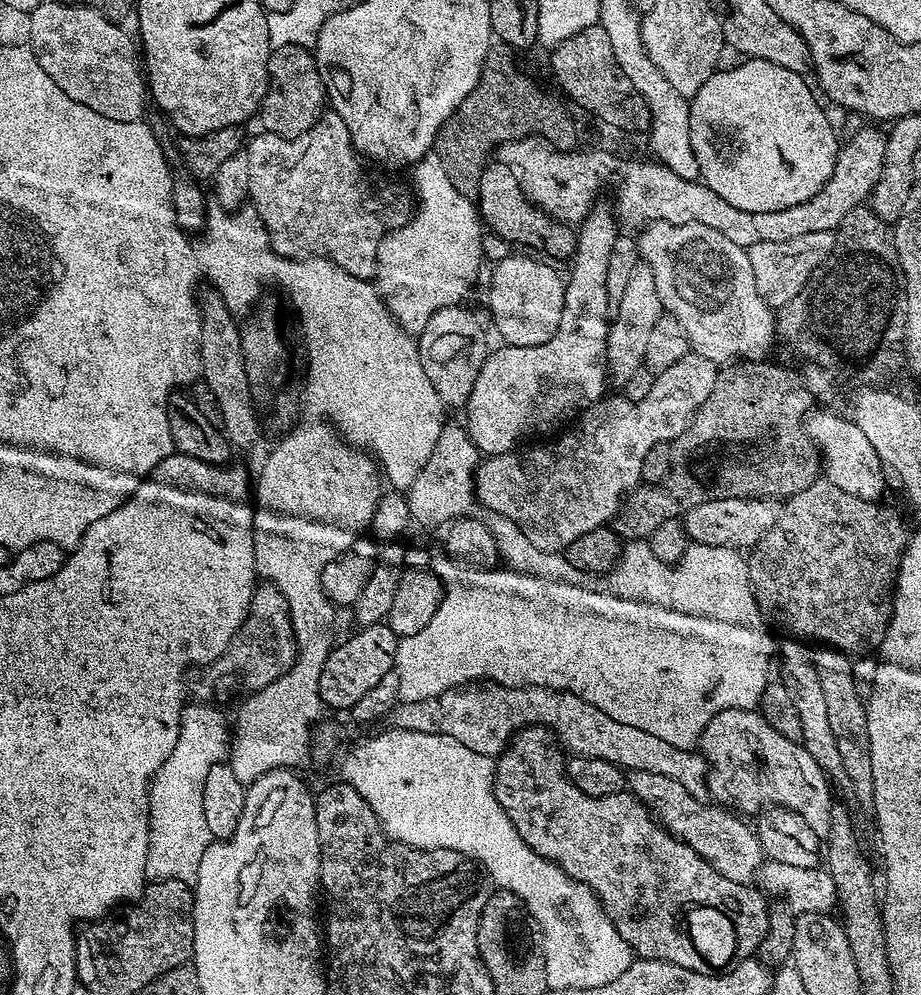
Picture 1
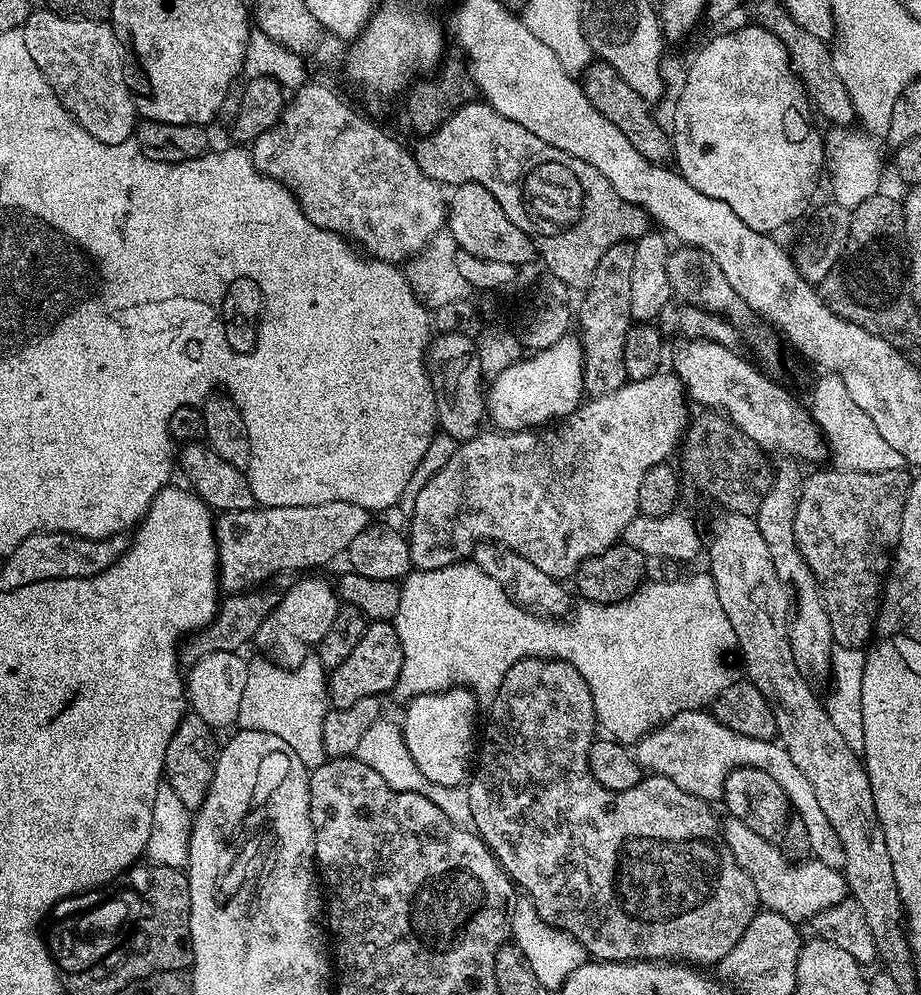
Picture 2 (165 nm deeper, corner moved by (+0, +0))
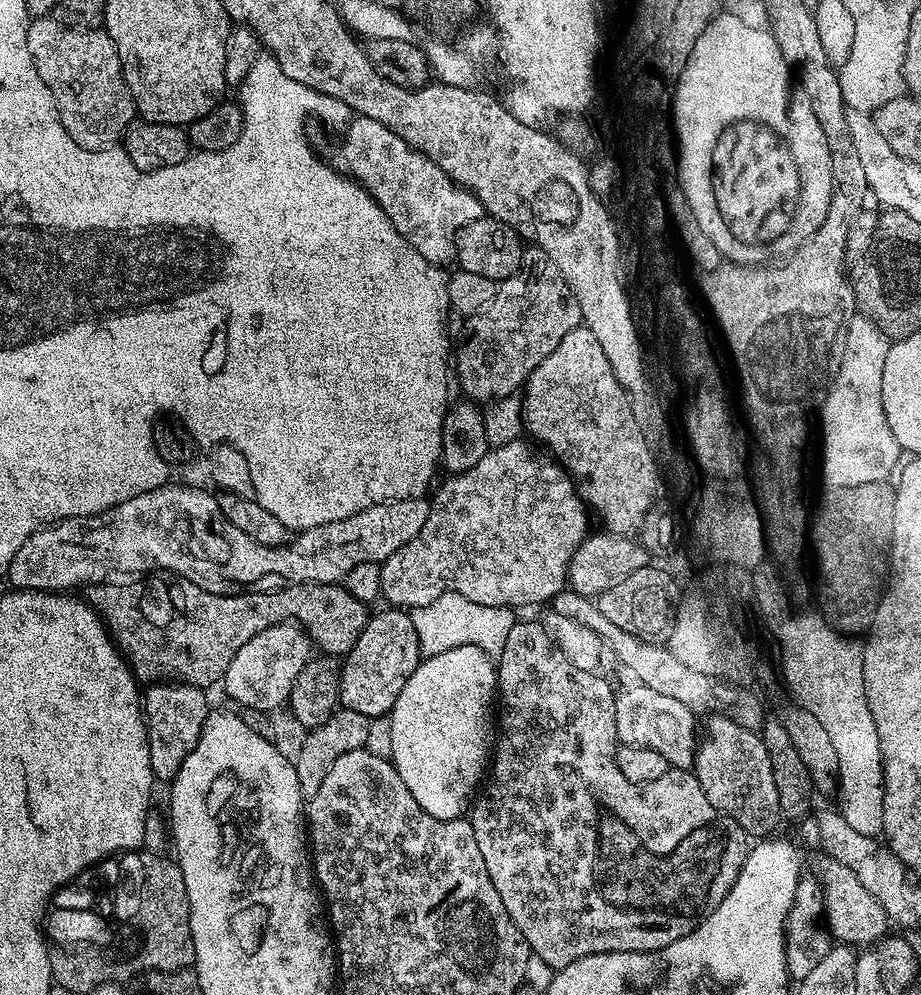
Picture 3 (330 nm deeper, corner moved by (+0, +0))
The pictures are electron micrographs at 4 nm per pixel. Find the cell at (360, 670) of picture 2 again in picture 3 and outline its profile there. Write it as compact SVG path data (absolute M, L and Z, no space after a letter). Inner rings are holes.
M391 606L385 607L385 612L369 615L362 634L358 634L358 642L348 655L343 657L340 669L340 704L369 718L384 718L389 715L398 698L402 694L402 686L406 686L406 678L414 674L421 662L418 634L414 631L414 622L407 611Z

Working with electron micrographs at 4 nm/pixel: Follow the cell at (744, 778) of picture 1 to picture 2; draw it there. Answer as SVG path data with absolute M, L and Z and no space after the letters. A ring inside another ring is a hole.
M708 710L679 712L673 720L665 720L659 728L653 728L636 741L634 755L649 773L670 778L670 782L686 790L686 794L694 794L699 800L709 802L719 801L723 797L724 783L733 768L753 768L770 774L770 778L782 786L791 811L802 818L810 834L812 856L831 868L843 865L844 851L840 848L838 834L834 834L834 826L830 826L826 814L822 814L822 806L818 806L818 797L806 779L806 774L794 766L784 745L775 739L762 741L738 734L716 720Z

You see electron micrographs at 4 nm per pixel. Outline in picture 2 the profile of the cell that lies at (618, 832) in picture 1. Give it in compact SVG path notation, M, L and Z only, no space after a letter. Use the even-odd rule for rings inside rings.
M527 656L525 660L514 662L514 666L506 670L506 678L502 678L502 686L487 712L488 725L485 728L483 725L474 771L466 784L472 815L470 824L476 835L488 845L496 861L504 867L513 885L528 895L525 897L536 908L536 913L551 928L563 928L583 946L589 957L600 962L670 962L670 954L684 950L690 954L690 958L704 956L704 948L688 950L688 936L690 942L694 936L702 936L704 942L704 936L732 936L740 940L742 934L746 934L746 926L750 926L762 908L758 890L754 890L750 874L746 874L746 870L734 862L734 854L730 854L730 846L726 846L722 835L721 821L716 821L715 814L708 809L711 808L709 801L699 800L694 794L686 794L686 790L674 786L674 782L665 776L652 774L642 778L638 786L630 790L611 792L594 778L594 774L590 774L588 755L594 739L592 728L597 727L594 698L590 698L590 686L586 686L586 678L582 678L582 674L578 674L572 664L567 664L565 660L547 660L541 656Z

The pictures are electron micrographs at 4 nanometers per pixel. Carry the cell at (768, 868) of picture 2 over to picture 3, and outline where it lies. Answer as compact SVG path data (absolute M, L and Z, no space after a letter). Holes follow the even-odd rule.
M824 858L814 872L820 881L820 889L824 891L824 920L833 941L844 946L876 946L889 935L890 921L886 910L882 910L882 906L878 906L878 901L871 896L870 890L858 882L854 870L842 866L842 862Z

